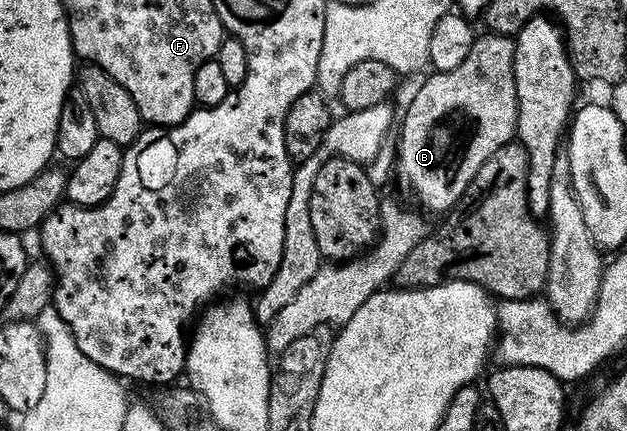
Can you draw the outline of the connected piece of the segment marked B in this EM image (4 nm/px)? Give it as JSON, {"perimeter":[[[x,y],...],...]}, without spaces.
{"perimeter":[[[479,33],[472,44],[472,52],[468,52],[468,56],[464,56],[460,65],[451,70],[431,73],[431,75],[431,78],[428,78],[428,76],[422,78],[420,92],[416,92],[412,104],[405,107],[403,114],[406,115],[403,118],[401,115],[400,126],[402,122],[402,131],[398,134],[398,150],[396,149],[396,178],[399,178],[418,197],[418,202],[423,206],[423,208],[421,207],[423,211],[442,210],[441,212],[449,212],[465,196],[468,184],[472,184],[472,180],[476,176],[476,172],[480,172],[484,160],[488,160],[488,156],[492,156],[492,152],[504,148],[504,144],[508,144],[515,137],[518,101],[516,100],[516,80],[514,79],[514,39],[509,34]]]}

